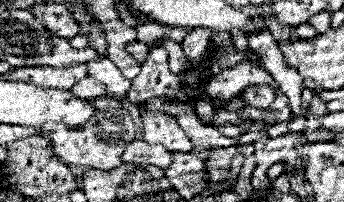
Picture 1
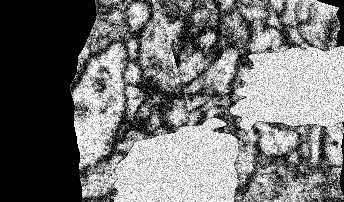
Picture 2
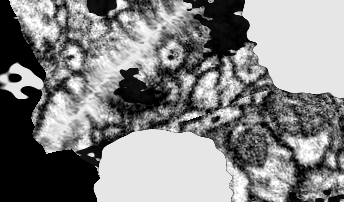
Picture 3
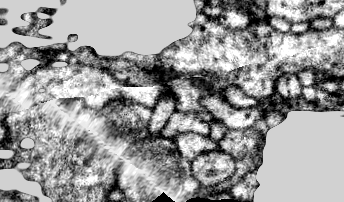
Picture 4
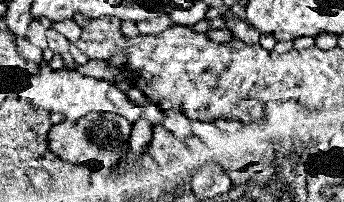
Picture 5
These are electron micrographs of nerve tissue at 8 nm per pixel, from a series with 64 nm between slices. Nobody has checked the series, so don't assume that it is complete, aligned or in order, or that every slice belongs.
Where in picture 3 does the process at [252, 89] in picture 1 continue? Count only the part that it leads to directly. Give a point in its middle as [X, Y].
[133, 19]

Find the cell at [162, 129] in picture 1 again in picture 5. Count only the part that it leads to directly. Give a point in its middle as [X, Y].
[166, 145]

